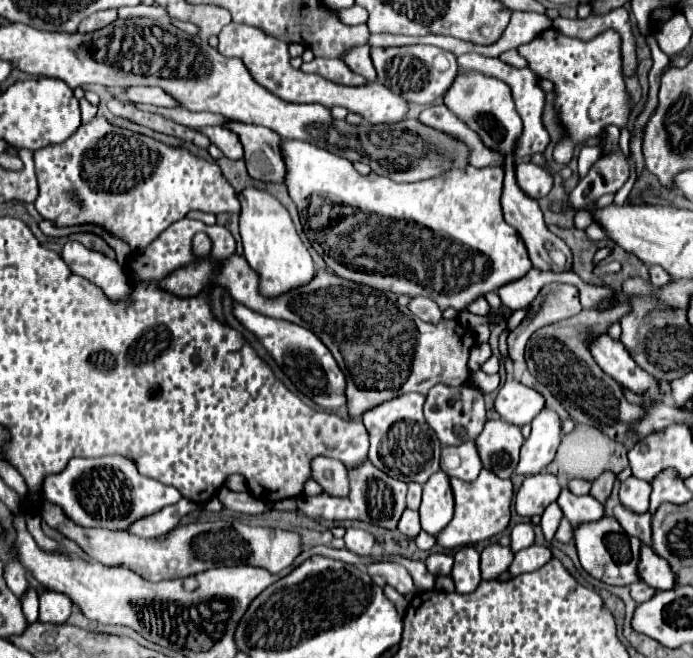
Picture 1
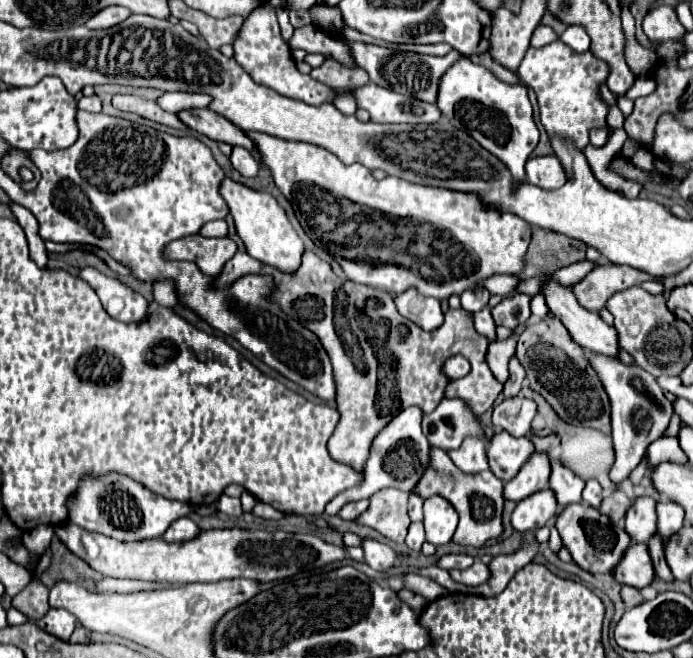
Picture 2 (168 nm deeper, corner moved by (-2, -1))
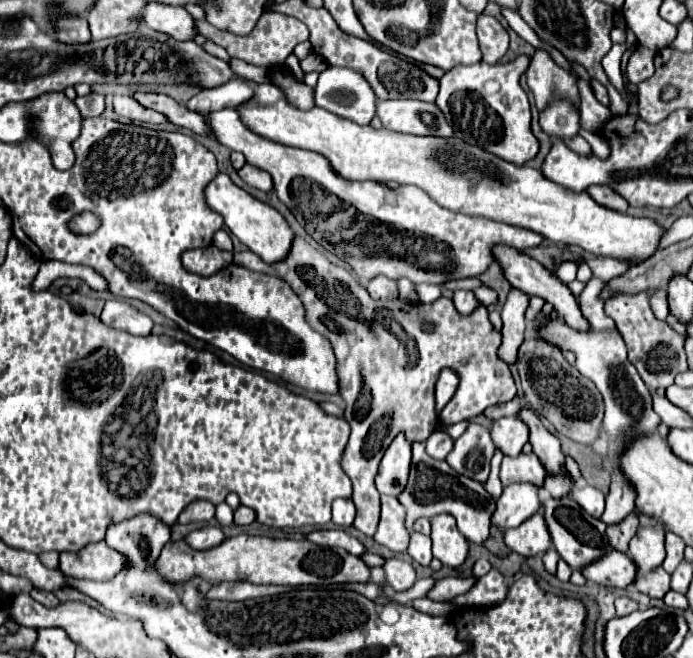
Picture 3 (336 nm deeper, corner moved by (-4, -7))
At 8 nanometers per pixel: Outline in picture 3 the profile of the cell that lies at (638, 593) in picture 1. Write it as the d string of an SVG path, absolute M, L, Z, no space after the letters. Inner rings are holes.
M618 597L616 599L616 615L618 617L624 617L636 609L638 609L638 603L634 599L630 599L630 597Z

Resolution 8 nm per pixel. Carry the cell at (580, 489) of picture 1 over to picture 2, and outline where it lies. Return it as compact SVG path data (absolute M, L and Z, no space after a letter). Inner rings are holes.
M596 479L586 481L586 487L582 491L582 501L596 507L596 509L600 507L600 503L602 503L602 487L600 487L600 483Z

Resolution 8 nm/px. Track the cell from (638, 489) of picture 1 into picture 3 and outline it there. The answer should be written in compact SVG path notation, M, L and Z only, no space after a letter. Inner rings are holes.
M660 523L638 527L638 533L630 541L628 553L638 565L640 573L648 573L652 567L660 565L666 557L664 527Z

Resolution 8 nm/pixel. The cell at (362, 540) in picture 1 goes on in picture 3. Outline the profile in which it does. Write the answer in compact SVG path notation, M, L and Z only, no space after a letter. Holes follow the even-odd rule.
M386 559L386 567L384 567L384 573L386 573L386 581L396 589L396 591L402 591L402 589L408 589L414 585L416 581L416 571L410 563L402 561L402 559Z

